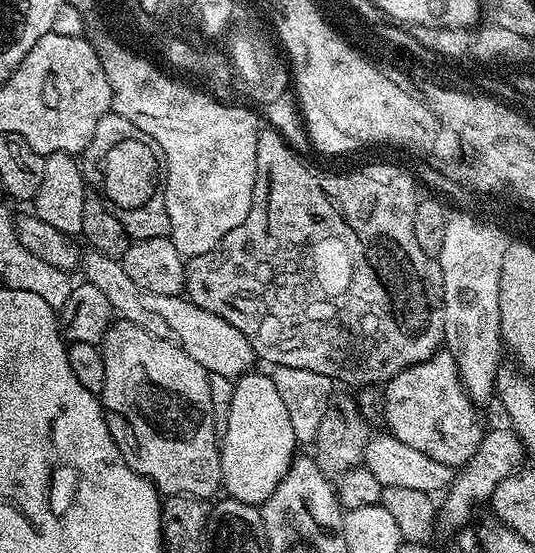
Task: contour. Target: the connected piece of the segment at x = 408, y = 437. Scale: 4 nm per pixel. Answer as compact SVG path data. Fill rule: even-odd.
M439 350L424 362L400 370L386 381L384 391L380 408L382 404L386 411L389 435L455 470L470 461L484 435L482 416L466 392L450 352Z

